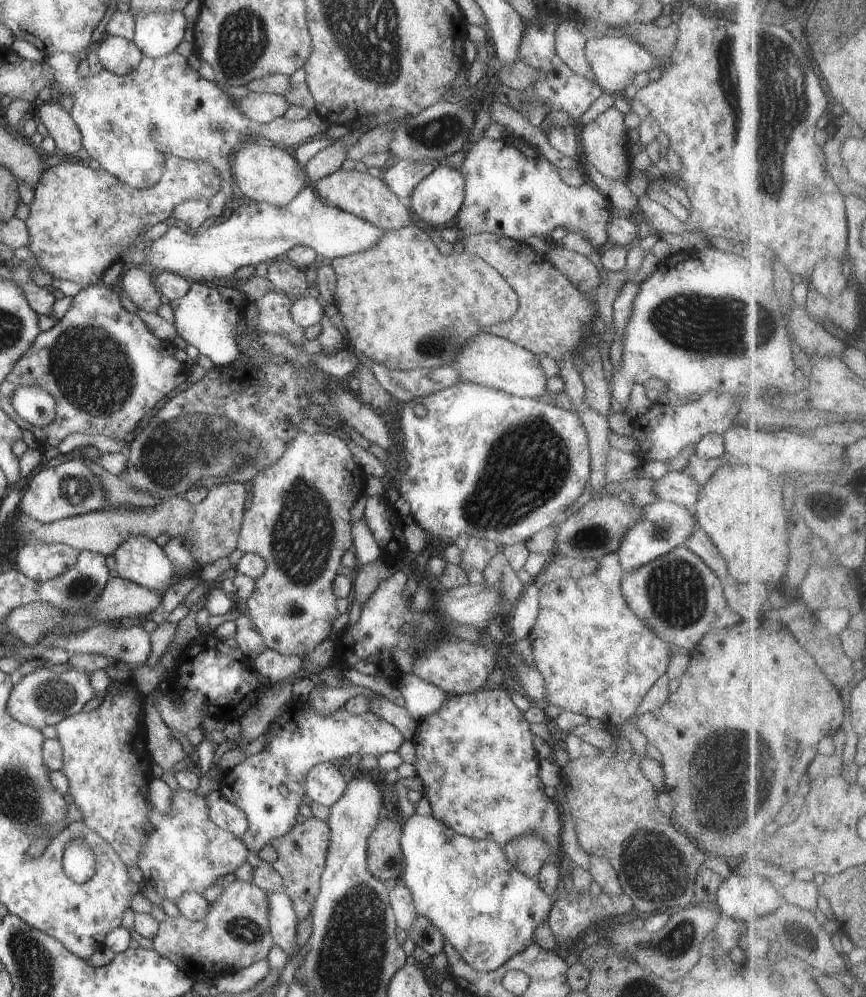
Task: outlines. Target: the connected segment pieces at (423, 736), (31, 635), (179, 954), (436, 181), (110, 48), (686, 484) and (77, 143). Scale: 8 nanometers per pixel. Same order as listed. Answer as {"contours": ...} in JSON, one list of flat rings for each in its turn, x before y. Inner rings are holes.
{"contours":[[[489,686,476,692,450,696,440,710,417,722,411,739,416,748,414,766,422,781,423,796,432,807,432,817,453,832,474,840,494,840,502,848,516,836,536,832,555,851,560,848,562,810,554,799,546,796,545,788,540,784,540,758,533,746,535,736,522,712,512,702,510,693]],[[38,602,14,608,6,616,4,624,12,634,16,634,16,638,22,640,23,645,36,646,48,630,60,624,60,620,60,610]],[[236,878,214,902,208,906,208,914,200,921,190,921,183,917,167,917,159,924,153,939,154,951,168,958,193,980,203,980,208,973,236,973,267,960,273,947,268,928,268,898,256,884]],[[437,163,435,170,414,188,408,209,419,225,442,226,457,216,465,198,460,170]],[[111,35,96,50,104,69,117,76,132,72,145,56,132,40]],[[683,471,668,472,664,478,654,481,654,492,660,501,671,501,687,508,697,503,700,488,700,484]],[[50,101,35,103,31,116,48,129,48,134,56,143,57,153,65,159,74,156,83,148,82,136,76,122,58,103]]]}

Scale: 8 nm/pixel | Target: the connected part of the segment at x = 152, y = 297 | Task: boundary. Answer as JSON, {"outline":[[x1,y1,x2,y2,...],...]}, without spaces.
{"outline":[[147,266,130,268,122,276,120,286,122,286,122,294,130,298,138,309,150,312,150,314,158,314,162,300,160,300,158,290,152,284,152,276]]}

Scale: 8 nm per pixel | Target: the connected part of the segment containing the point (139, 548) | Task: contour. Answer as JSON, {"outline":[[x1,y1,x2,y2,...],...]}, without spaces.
{"outline":[[141,535,128,536,114,552,116,574,129,582,156,590,164,595,170,584,178,584,183,578,174,576,174,568,164,550,154,539]]}

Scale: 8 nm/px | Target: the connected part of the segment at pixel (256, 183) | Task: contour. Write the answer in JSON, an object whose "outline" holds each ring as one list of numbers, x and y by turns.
{"outline":[[246,136,240,148,232,154,232,176,246,199,284,206,302,188,306,188,303,166,288,151,259,138]]}

